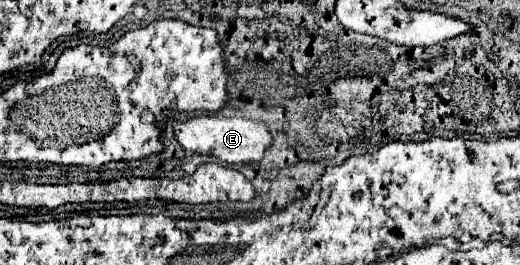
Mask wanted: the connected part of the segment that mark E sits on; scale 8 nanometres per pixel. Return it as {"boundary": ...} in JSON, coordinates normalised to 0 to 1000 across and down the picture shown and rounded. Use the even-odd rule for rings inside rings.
{"boundary":[[[375,442],[363,457],[340,457],[333,472],[337,525],[360,577],[390,577],[410,585],[437,615],[479,615],[498,608],[506,570],[521,547],[521,502],[513,472],[483,449],[452,449],[452,442]]]}

